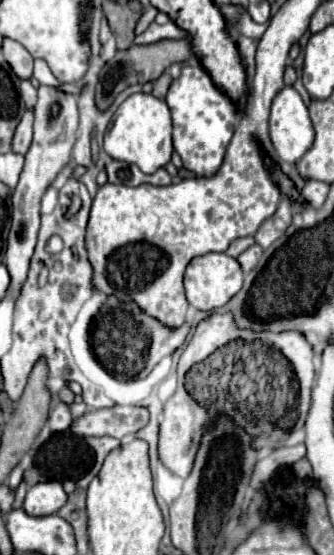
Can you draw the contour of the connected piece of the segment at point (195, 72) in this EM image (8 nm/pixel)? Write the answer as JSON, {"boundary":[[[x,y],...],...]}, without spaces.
{"boundary":[[[187,64],[181,68],[181,76],[171,82],[165,102],[173,118],[173,148],[181,156],[183,166],[201,178],[213,176],[221,168],[227,144],[239,122],[237,106],[213,86],[201,66]]]}

